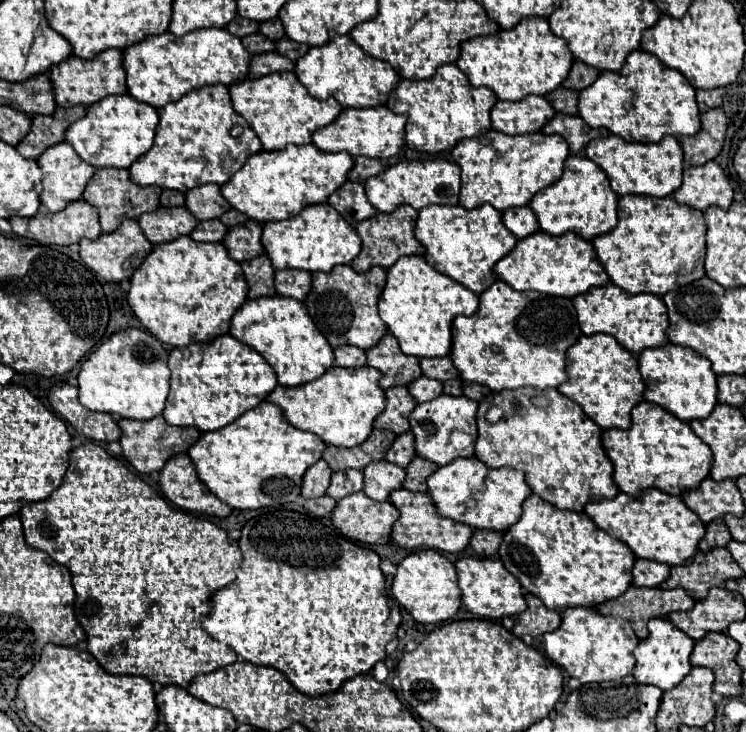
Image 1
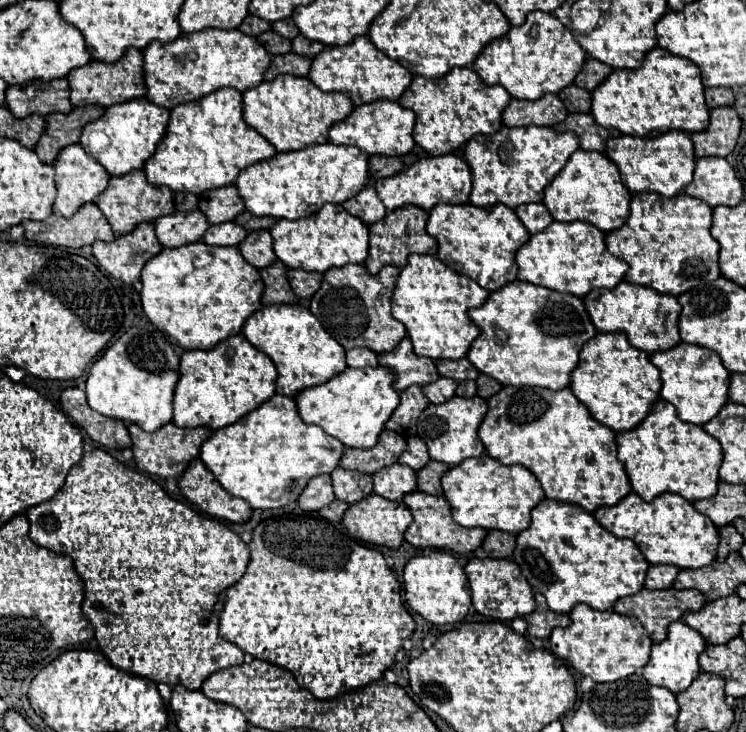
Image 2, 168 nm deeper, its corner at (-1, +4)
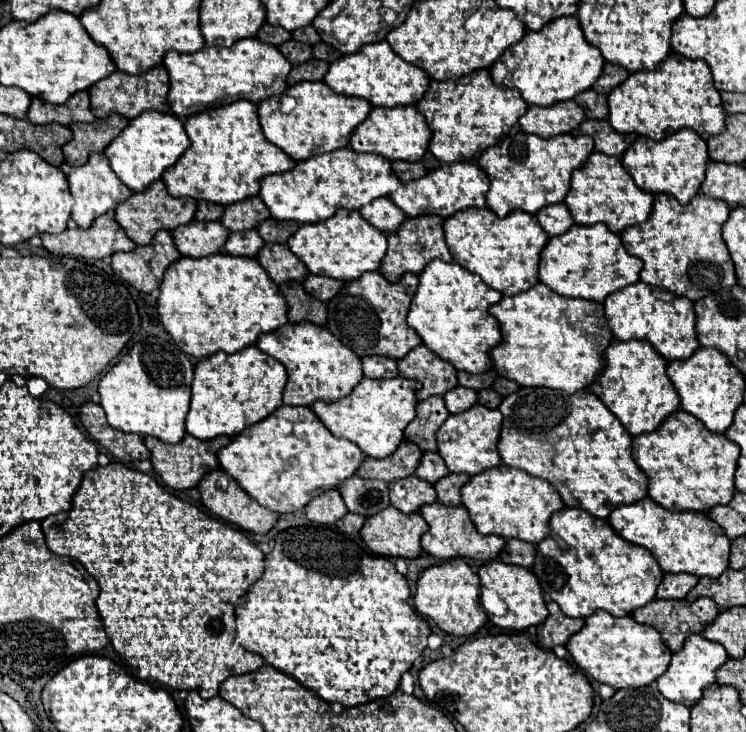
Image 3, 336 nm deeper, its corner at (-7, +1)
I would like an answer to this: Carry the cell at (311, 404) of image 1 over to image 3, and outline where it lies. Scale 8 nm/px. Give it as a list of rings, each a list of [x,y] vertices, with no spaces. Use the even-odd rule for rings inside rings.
[[[363,378],[355,390],[337,402],[315,402],[311,410],[319,416],[319,420],[337,436],[347,438],[357,444],[371,458],[387,458],[391,456],[403,440],[403,430],[415,418],[417,406],[417,390],[421,384],[409,378],[391,378],[391,380],[371,380]]]

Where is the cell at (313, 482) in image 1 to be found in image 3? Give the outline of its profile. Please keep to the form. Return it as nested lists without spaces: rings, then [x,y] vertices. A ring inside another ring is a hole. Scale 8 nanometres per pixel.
[[[327,490],[323,496],[311,500],[305,508],[305,514],[315,524],[335,524],[347,514],[347,506],[337,490]]]

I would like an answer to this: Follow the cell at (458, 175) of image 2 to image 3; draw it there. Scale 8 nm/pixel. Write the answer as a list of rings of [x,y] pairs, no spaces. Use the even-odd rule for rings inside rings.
[[[457,162],[457,164],[443,164],[441,168],[429,172],[427,176],[413,180],[409,184],[403,184],[397,192],[393,192],[389,198],[407,214],[407,216],[423,216],[423,214],[437,214],[443,218],[453,216],[459,210],[465,208],[485,208],[485,196],[489,190],[487,174],[471,164],[471,162]]]

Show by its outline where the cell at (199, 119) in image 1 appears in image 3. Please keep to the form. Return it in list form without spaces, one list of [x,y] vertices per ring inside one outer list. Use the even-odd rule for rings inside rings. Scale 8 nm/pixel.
[[[247,100],[189,116],[185,118],[185,130],[191,146],[181,160],[163,174],[163,182],[171,196],[189,196],[223,206],[235,204],[257,196],[263,176],[287,172],[297,164],[263,136],[257,106]]]

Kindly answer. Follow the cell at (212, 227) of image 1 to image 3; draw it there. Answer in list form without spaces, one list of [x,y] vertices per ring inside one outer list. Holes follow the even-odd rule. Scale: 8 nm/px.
[[[249,230],[249,232],[233,232],[227,238],[225,244],[225,252],[231,256],[249,256],[255,258],[259,254],[259,250],[263,248],[263,238],[257,234],[257,230]]]

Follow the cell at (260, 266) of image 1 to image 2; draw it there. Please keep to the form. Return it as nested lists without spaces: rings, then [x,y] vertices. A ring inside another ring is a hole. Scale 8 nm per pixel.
[[[275,261],[273,265],[259,269],[261,279],[265,283],[261,303],[263,305],[275,305],[275,303],[297,303],[297,295],[291,291],[287,283],[287,269],[281,265],[281,261]]]

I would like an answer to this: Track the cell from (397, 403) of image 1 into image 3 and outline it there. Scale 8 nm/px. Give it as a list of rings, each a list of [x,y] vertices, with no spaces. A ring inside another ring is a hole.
[[[431,396],[417,404],[415,420],[405,428],[405,438],[415,442],[423,452],[437,452],[437,430],[447,420],[449,410],[441,396]]]

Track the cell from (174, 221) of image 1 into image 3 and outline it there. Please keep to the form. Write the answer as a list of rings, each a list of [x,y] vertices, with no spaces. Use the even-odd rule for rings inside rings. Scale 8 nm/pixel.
[[[193,220],[187,226],[179,226],[173,232],[173,240],[177,250],[183,256],[191,258],[203,258],[221,252],[223,244],[227,242],[227,228],[219,220],[215,222],[197,222]]]

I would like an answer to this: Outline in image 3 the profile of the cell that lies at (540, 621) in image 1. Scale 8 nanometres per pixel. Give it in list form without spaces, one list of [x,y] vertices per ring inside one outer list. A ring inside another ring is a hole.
[[[555,602],[547,604],[549,608],[549,618],[543,622],[543,626],[539,626],[539,644],[547,650],[553,650],[557,644],[567,644],[567,640],[579,632],[585,624],[583,618],[569,618],[561,612],[561,608]]]

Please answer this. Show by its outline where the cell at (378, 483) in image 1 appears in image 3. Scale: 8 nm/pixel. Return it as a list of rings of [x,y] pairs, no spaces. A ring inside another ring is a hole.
[[[409,476],[403,480],[395,480],[389,484],[391,492],[391,504],[407,514],[419,512],[421,506],[437,502],[437,492],[431,484],[425,480],[419,480],[417,476]]]

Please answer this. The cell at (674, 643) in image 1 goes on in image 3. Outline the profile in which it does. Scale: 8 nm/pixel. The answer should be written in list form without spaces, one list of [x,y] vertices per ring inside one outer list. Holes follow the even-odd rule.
[[[693,634],[693,636],[687,638],[685,646],[679,652],[673,654],[673,660],[671,660],[667,672],[657,680],[659,692],[667,700],[673,700],[673,702],[679,702],[679,704],[685,704],[685,706],[691,708],[703,698],[703,690],[709,688],[711,684],[715,684],[715,672],[727,660],[729,660],[729,654],[721,644],[711,642],[711,640],[703,638],[701,634]]]

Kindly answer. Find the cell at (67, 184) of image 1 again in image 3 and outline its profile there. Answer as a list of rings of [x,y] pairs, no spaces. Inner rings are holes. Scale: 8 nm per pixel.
[[[93,154],[85,166],[71,168],[67,180],[69,180],[69,188],[71,188],[71,194],[73,194],[73,200],[75,200],[71,218],[75,220],[75,224],[79,228],[89,228],[97,216],[107,214],[107,212],[115,212],[115,208],[133,194],[119,180],[119,176],[111,170],[109,160],[107,160],[105,154]]]

